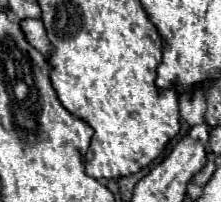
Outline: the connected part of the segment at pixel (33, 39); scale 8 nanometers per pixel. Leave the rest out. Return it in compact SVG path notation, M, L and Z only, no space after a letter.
M28 18L28 20L22 20L20 26L22 26L24 34L26 34L26 40L28 40L38 52L42 52L44 56L50 56L52 44L50 44L50 40L46 38L46 30L44 30L42 20L32 20L32 18Z

